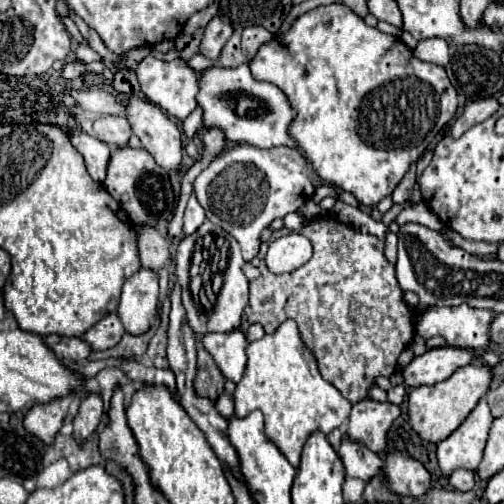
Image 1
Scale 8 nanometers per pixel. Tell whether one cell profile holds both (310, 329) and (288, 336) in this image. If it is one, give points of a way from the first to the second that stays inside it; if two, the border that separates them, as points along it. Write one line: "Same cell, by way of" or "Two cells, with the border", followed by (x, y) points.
Two cells, with the border (266, 334), (274, 333), (275, 329), (283, 321), (291, 318), (297, 324), (305, 347), (313, 353), (319, 373), (321, 373), (325, 381), (329, 381)

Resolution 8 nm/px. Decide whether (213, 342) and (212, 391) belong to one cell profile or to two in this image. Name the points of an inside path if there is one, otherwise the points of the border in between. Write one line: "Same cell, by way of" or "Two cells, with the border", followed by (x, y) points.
Two cells, with the border (199, 345), (202, 345), (213, 356), (215, 363), (219, 366), (220, 372), (223, 373), (226, 379)

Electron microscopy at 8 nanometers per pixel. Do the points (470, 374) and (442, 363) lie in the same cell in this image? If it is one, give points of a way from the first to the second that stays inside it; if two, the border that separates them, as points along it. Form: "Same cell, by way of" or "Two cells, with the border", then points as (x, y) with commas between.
Two cells, with the border (408, 390), (420, 387), (421, 385), (434, 385), (435, 383), (445, 381), (459, 367), (475, 362)

